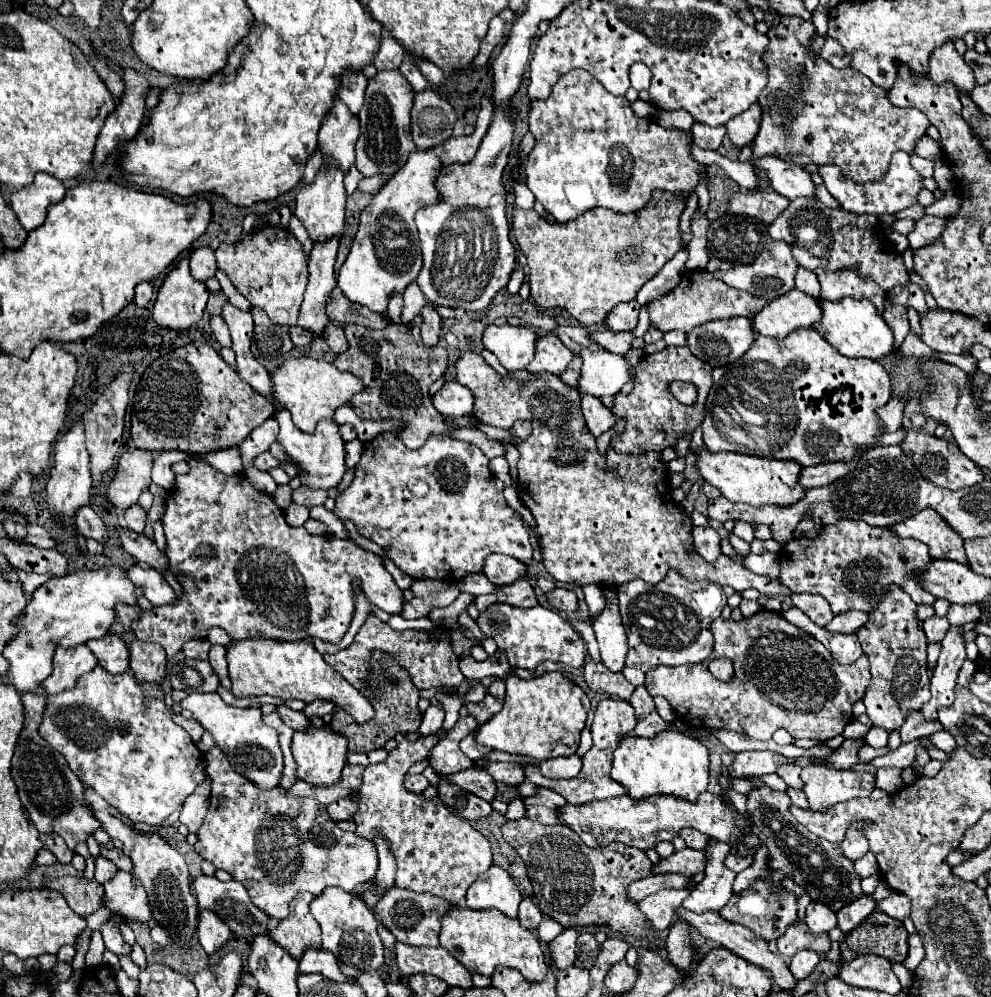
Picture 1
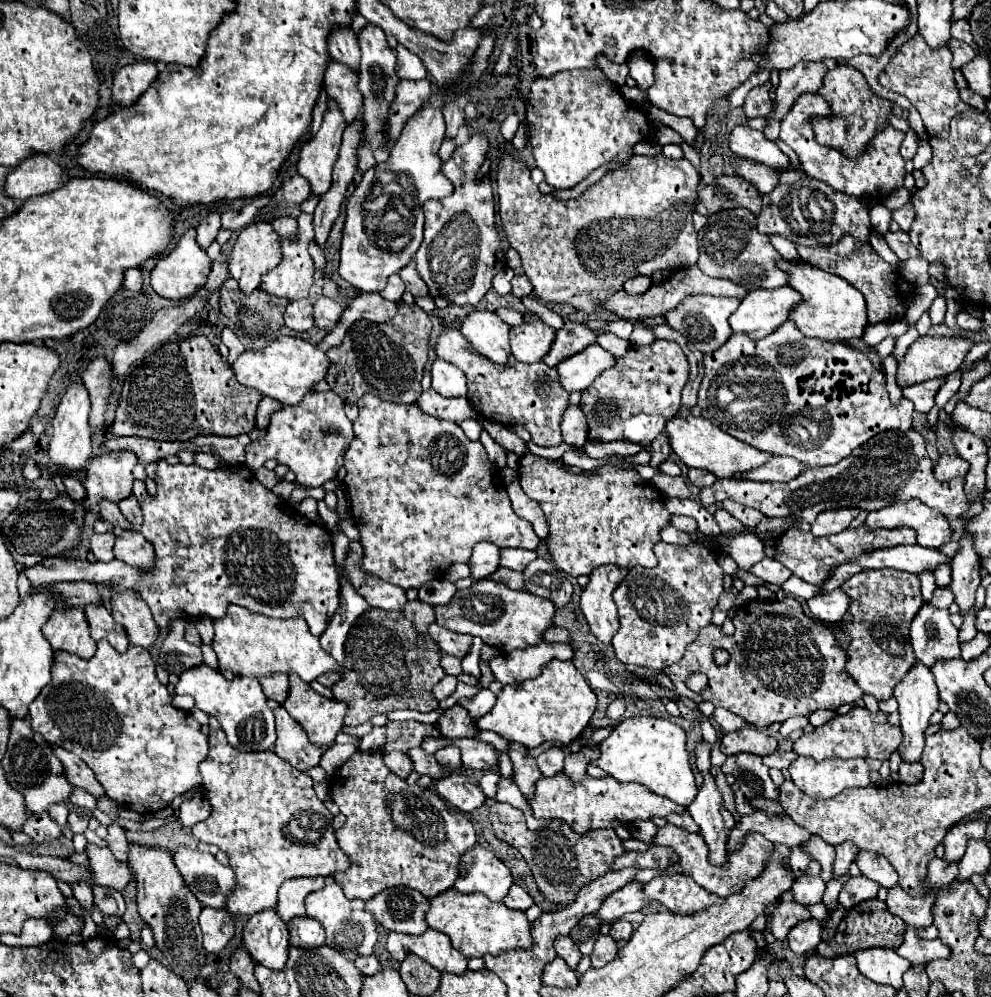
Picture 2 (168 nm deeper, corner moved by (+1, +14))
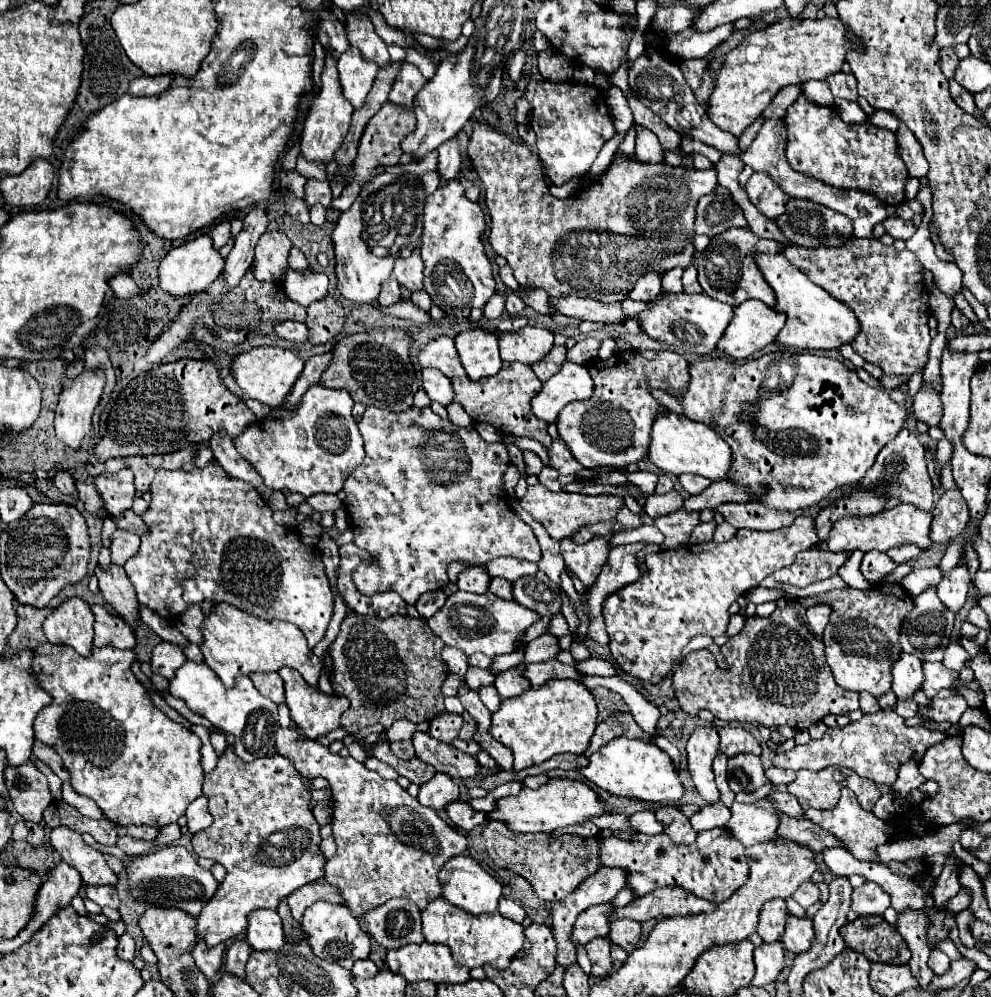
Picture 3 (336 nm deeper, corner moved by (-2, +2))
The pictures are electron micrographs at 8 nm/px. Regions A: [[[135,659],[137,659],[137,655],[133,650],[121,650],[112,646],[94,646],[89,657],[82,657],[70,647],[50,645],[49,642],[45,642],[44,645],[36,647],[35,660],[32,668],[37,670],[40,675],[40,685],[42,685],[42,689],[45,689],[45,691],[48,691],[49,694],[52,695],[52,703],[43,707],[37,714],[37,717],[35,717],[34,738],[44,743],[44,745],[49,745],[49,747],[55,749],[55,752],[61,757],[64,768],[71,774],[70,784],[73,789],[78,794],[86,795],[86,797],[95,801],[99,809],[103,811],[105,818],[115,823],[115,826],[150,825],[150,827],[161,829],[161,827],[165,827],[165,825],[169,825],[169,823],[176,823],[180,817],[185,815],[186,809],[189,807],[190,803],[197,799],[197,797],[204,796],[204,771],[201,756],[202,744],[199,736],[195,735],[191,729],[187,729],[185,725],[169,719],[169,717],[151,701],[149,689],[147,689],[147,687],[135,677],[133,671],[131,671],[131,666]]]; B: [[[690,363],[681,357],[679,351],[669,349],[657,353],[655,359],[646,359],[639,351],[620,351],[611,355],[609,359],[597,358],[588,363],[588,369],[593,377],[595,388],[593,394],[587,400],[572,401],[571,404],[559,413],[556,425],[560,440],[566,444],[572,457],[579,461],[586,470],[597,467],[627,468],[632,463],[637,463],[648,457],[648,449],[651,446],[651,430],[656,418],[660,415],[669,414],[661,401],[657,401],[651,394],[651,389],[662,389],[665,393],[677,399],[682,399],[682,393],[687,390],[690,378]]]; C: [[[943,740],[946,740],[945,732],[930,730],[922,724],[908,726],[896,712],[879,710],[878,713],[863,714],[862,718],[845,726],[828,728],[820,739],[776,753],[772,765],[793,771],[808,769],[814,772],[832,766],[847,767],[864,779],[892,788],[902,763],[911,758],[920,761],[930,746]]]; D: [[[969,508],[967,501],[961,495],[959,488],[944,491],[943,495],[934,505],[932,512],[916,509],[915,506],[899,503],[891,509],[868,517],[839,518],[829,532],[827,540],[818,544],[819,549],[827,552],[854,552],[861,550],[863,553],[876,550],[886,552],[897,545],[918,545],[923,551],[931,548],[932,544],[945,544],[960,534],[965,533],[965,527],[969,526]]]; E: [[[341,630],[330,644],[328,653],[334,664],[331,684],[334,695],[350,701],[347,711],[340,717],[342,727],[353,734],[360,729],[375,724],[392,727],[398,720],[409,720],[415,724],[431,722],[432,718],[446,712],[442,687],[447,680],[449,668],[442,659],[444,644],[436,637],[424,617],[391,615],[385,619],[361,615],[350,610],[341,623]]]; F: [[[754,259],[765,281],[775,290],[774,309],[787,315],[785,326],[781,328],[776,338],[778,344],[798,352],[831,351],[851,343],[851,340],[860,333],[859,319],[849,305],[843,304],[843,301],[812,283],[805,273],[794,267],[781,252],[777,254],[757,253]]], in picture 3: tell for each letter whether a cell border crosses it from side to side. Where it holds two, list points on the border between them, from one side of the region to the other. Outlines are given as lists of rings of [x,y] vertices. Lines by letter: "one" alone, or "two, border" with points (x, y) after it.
A: one
B: one
C: one
D: two, border (932, 512), (929, 533), (932, 543)
E: one
F: one

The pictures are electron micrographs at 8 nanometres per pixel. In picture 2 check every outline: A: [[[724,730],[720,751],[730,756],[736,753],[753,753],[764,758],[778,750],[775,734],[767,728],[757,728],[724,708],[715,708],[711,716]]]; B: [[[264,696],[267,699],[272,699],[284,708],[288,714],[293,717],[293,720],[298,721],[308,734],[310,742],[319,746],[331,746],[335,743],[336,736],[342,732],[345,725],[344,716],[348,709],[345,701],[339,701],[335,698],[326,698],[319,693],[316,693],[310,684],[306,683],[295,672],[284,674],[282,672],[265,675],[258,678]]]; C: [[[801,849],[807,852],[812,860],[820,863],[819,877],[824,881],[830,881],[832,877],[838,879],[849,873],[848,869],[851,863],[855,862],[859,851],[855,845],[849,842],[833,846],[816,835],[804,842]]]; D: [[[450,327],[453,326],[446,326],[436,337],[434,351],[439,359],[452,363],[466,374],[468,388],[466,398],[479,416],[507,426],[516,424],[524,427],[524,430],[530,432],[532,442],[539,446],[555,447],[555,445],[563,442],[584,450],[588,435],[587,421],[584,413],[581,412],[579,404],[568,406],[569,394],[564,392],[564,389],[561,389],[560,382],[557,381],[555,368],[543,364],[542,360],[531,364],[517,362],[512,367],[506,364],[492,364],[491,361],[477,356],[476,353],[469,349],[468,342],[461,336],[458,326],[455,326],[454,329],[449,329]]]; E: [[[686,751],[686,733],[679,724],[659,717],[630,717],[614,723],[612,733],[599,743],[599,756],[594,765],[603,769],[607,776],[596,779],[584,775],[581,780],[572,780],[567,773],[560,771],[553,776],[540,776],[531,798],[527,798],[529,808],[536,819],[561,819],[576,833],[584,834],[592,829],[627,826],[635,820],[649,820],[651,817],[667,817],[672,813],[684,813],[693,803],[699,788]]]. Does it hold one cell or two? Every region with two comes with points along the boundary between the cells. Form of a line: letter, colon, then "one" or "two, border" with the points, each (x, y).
A: two, border (752, 726), (743, 726), (724, 732)
B: two, border (288, 674), (287, 696), (281, 705)
C: two, border (835, 846), (831, 867), (832, 876)
D: two, border (567, 405), (559, 420), (560, 436), (563, 441)
E: two, border (607, 776), (619, 782), (633, 781), (642, 784), (686, 808)

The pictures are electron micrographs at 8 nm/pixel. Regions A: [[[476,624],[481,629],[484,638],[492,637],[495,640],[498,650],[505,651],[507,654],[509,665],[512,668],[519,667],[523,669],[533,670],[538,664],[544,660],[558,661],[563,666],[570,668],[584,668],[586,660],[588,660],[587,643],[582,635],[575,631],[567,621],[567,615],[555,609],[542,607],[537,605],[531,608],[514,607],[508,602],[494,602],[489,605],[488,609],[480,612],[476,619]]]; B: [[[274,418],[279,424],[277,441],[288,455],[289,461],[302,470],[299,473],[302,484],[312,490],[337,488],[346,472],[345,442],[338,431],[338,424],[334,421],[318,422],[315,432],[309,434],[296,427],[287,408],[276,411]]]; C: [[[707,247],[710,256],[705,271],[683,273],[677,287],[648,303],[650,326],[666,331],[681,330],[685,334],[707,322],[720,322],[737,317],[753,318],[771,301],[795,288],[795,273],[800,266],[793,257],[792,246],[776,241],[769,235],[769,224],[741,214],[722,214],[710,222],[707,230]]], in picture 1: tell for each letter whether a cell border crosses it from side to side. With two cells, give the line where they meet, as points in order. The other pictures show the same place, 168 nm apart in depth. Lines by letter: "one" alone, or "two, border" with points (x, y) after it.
A: one
B: one
C: two, border (706, 270), (730, 286), (751, 292), (757, 296), (763, 296), (769, 302)

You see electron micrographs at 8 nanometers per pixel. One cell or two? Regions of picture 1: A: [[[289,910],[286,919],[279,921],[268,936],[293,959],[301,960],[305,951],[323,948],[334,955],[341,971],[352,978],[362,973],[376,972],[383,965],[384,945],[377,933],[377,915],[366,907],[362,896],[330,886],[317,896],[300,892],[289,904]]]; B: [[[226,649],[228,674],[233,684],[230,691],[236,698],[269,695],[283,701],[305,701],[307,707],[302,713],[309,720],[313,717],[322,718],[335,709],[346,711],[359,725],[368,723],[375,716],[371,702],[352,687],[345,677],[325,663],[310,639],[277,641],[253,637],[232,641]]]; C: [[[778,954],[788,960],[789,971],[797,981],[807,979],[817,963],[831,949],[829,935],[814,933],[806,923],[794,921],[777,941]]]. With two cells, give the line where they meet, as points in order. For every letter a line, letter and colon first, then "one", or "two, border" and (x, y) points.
A: two, border (314, 896), (309, 903), (309, 909), (318, 924), (322, 947)
B: two, border (307, 702), (321, 699), (329, 701), (335, 708)
C: two, border (821, 957), (814, 950), (803, 949), (798, 950), (787, 959)

